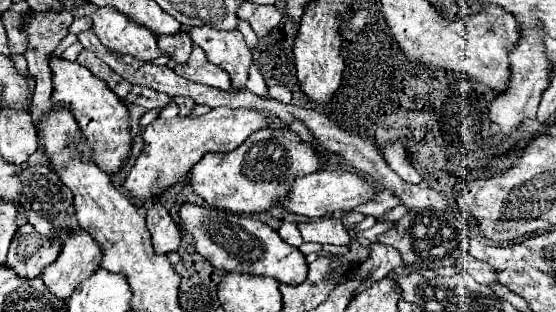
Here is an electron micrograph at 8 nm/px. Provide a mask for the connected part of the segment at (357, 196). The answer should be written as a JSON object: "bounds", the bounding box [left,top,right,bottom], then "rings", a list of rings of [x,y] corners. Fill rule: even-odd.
{"bounds":[280,169,374,219],"rings":[[[322,169],[318,173],[308,173],[304,177],[298,177],[288,197],[280,201],[280,207],[294,215],[318,219],[318,217],[328,217],[338,209],[352,211],[354,207],[358,207],[360,203],[366,203],[372,197],[374,197],[374,185],[364,181],[360,175],[350,173],[346,169]]]}

